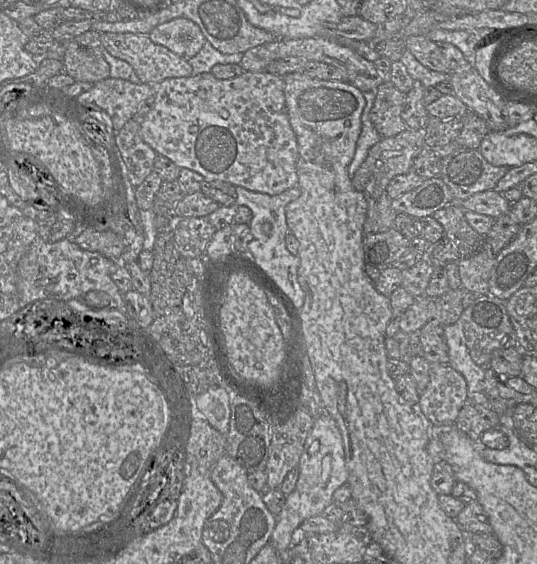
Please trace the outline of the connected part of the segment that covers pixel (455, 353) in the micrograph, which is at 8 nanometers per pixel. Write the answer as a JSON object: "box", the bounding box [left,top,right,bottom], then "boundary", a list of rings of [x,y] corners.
{"box":[444,318,486,393],"boundary":[[[461,318],[445,326],[444,335],[448,346],[448,364],[464,377],[470,393],[484,392],[486,370],[478,366],[471,358],[461,326]]]}

